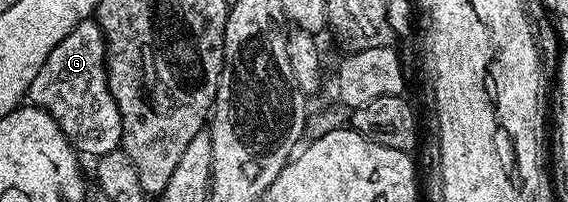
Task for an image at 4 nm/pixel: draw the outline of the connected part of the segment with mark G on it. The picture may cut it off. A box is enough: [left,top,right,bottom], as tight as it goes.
[28,18,122,156]

